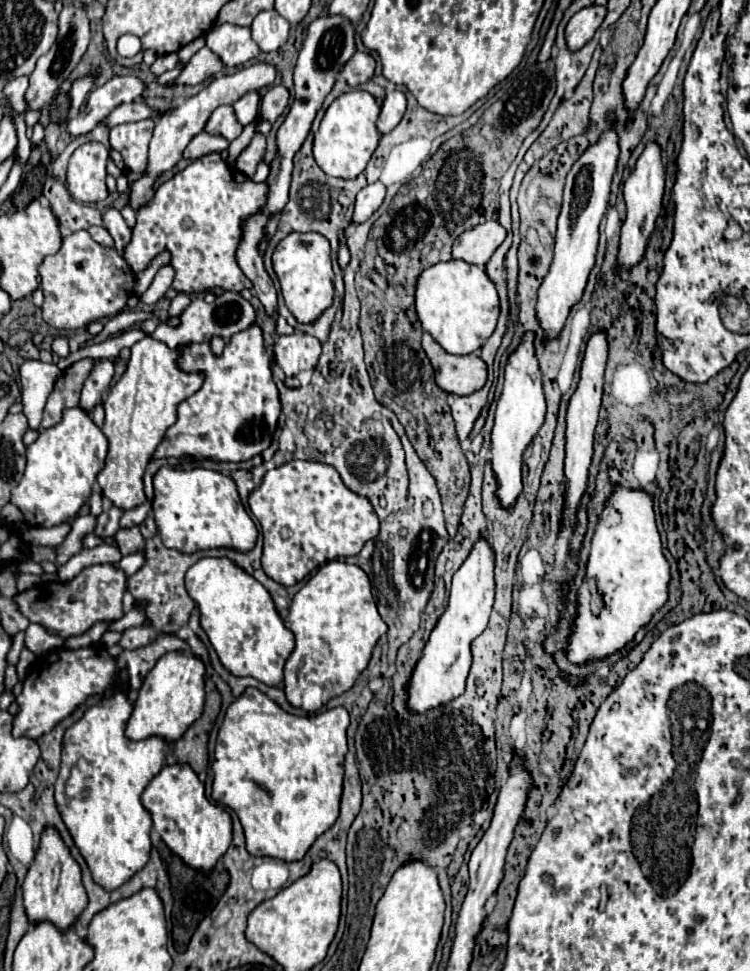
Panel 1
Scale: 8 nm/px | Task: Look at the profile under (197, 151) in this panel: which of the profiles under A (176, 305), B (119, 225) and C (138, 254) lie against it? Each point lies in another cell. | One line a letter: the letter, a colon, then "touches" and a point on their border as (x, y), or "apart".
A: apart
B: apart
C: touches (206, 154)

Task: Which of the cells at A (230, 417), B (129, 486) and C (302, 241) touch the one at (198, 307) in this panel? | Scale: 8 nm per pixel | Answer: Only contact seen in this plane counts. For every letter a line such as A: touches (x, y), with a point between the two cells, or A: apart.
A: touches (240, 332)
B: touches (165, 342)
C: apart

